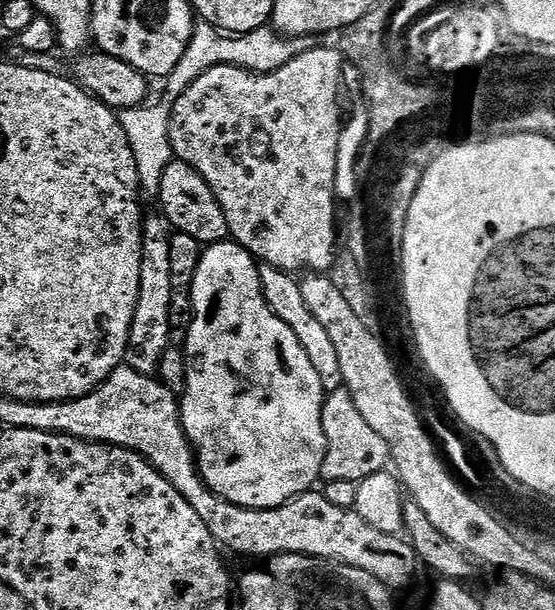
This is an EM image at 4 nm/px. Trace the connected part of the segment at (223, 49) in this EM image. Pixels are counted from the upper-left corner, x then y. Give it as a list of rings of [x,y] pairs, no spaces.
[[[195,24],[192,39],[188,43],[184,55],[180,55],[180,63],[176,63],[176,67],[164,79],[167,101],[162,101],[159,105],[153,105],[153,103],[137,105],[118,113],[118,122],[124,135],[128,135],[132,155],[136,159],[136,171],[141,192],[143,194],[150,193],[150,195],[157,194],[166,165],[172,160],[170,148],[171,103],[180,99],[180,95],[184,91],[188,91],[188,87],[192,87],[192,83],[196,83],[196,79],[200,79],[200,75],[204,71],[217,65],[235,65],[253,73],[271,73],[284,67],[284,63],[288,63],[297,53],[301,53],[303,48],[301,40],[287,37],[270,27],[263,27],[251,33],[231,35],[223,33],[215,25]]]

